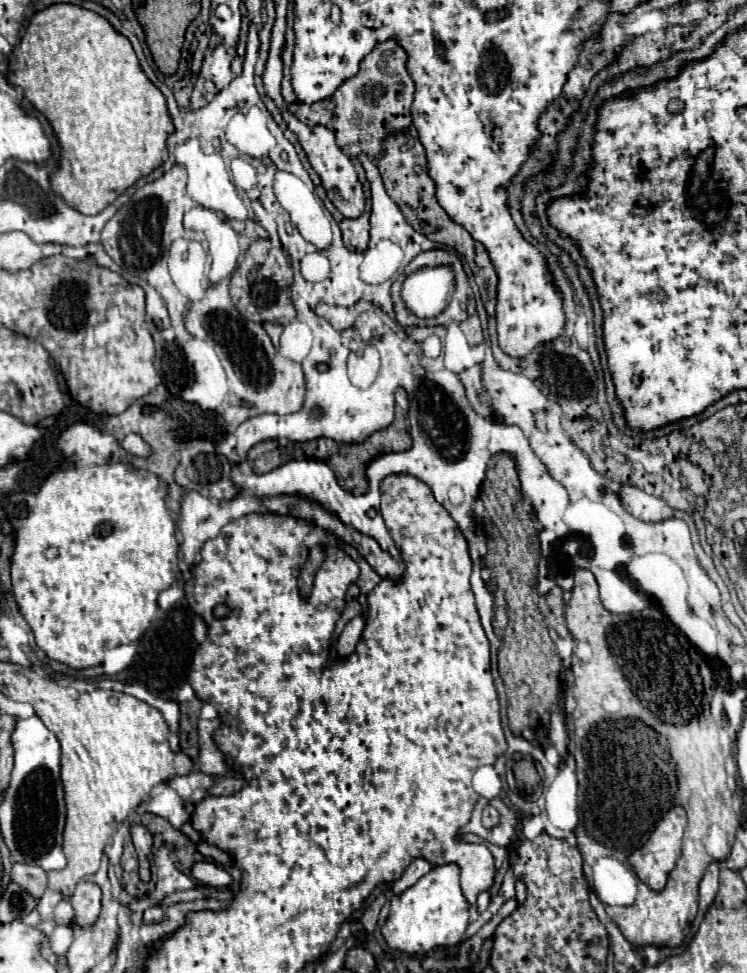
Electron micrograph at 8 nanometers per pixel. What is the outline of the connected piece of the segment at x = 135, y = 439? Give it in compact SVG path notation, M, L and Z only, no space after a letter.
M127 435L125 441L121 443L121 447L127 449L129 453L137 455L137 457L149 457L149 453L151 453L149 445L147 445L139 435Z

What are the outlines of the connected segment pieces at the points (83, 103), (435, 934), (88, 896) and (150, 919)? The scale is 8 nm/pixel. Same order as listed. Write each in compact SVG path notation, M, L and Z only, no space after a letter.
M51 5L39 13L35 13L25 29L25 35L21 39L21 43L13 49L11 53L11 59L9 59L9 69L11 69L11 83L13 85L19 85L25 93L25 97L33 103L33 107L37 111L41 111L47 121L51 123L53 131L55 131L55 137L59 141L59 147L61 147L61 163L59 163L59 171L53 175L53 189L57 191L57 195L61 195L65 199L65 203L73 205L77 211L81 211L83 215L97 215L99 211L103 211L107 205L111 205L121 193L125 193L137 179L141 177L147 177L153 169L157 169L159 165L163 165L167 161L167 137L175 131L173 129L173 123L171 123L171 117L167 113L167 103L165 103L165 97L163 93L145 77L139 61L137 61L137 55L129 43L129 39L125 39L123 35L119 35L107 19L103 19L101 15L93 13L93 11L87 11L83 7L77 7L77 5Z
M455 863L433 867L413 887L391 897L391 911L381 933L391 949L425 955L433 949L457 947L469 925L469 905L459 887L459 867Z
M81 881L75 889L75 899L71 897L71 905L77 915L77 923L95 923L101 911L101 889L95 883Z
M149 907L143 913L143 923L151 925L151 923L161 923L165 919L165 909L163 907Z

